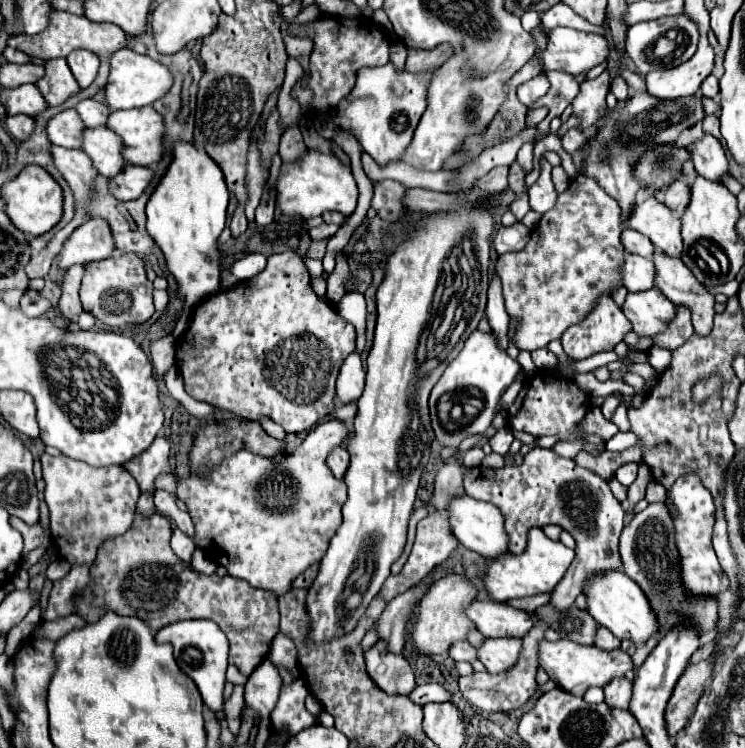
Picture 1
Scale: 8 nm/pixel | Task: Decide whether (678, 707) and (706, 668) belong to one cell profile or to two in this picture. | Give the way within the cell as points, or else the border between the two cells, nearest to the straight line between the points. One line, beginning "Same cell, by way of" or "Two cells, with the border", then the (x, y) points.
Same cell, by way of (688, 690)

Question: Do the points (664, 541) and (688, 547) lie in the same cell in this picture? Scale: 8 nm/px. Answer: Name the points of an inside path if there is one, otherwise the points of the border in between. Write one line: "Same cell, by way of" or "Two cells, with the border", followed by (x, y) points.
Two cells, with the border (672, 512), (675, 542), (680, 558), (681, 584), (684, 586), (685, 592), (694, 599), (711, 597), (717, 600)

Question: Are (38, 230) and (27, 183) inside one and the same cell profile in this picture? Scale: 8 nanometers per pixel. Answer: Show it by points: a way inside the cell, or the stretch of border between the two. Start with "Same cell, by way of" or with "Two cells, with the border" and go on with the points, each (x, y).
Same cell, by way of (37, 205)

